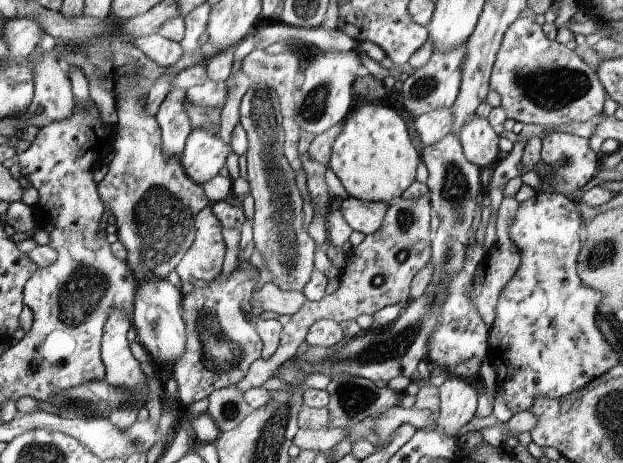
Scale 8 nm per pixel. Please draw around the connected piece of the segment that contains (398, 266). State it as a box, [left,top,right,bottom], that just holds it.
[235,196,433,392]

